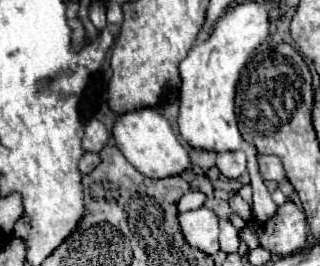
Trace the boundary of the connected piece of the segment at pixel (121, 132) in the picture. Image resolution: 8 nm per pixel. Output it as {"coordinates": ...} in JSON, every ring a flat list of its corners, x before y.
{"coordinates":[[142,107,142,109,126,111,124,115,116,117,116,121,112,125,112,137,116,141,116,147,130,161,130,165,146,177,162,179,162,177,170,177,170,175,180,175,182,171,186,171,190,167,188,151,180,145,170,123,164,119,164,115,158,109]]}

